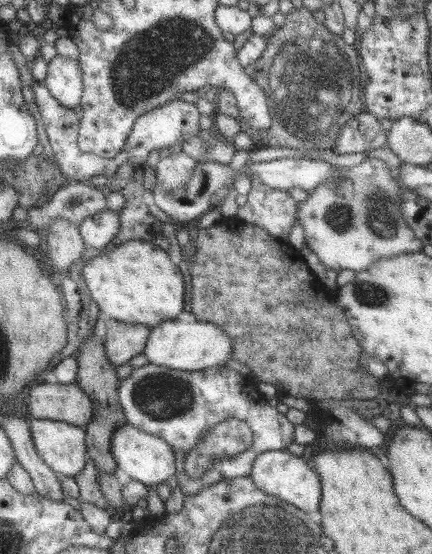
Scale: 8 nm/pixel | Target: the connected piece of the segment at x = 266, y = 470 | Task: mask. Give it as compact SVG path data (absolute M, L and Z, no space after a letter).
M287 449L265 451L264 454L259 455L250 476L254 479L256 486L261 488L261 491L278 497L285 503L293 504L301 511L308 512L319 509L320 476L307 465L307 461L287 453Z

